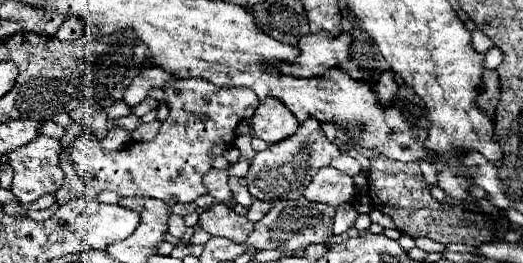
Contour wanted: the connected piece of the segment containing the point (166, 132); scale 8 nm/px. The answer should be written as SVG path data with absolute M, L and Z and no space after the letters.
M189 78L189 80L177 80L175 84L165 86L165 100L169 108L169 118L163 122L153 142L133 142L119 152L105 152L99 146L99 140L89 140L87 136L75 138L73 164L77 168L77 174L87 186L95 188L97 192L111 190L111 192L117 192L119 196L159 198L169 206L189 204L189 202L195 202L199 196L207 194L207 188L203 184L203 174L211 170L213 160L217 156L225 154L225 150L233 146L237 138L235 136L237 124L253 116L255 108L259 106L259 98L251 88L219 88L203 78Z

